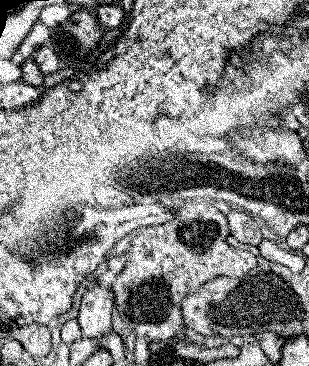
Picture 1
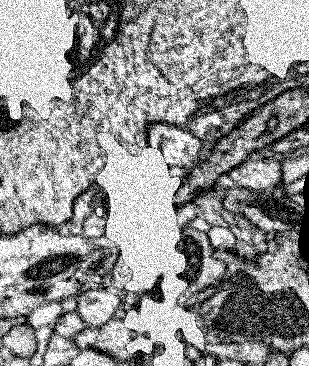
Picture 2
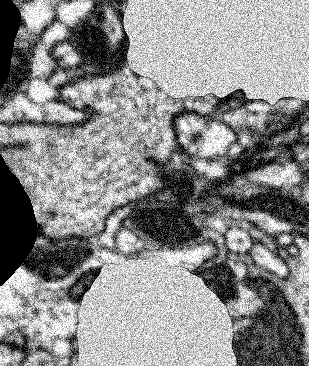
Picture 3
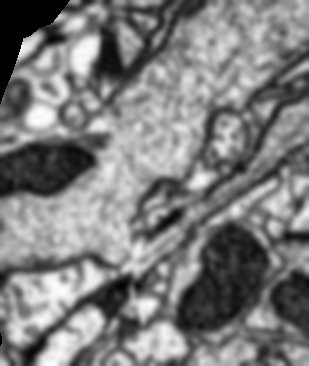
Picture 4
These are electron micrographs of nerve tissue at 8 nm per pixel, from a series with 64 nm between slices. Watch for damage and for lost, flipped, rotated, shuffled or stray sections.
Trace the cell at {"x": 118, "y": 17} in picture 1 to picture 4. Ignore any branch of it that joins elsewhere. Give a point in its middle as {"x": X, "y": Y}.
{"x": 149, "y": 21}

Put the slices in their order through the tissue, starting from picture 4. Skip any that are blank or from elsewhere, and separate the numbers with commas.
4, 2, 3, 1

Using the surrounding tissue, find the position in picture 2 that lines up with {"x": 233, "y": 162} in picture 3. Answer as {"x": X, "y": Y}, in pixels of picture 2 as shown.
{"x": 201, "y": 162}

